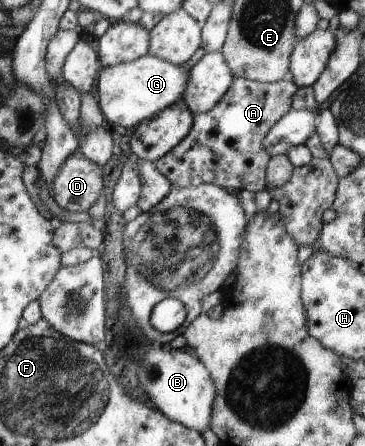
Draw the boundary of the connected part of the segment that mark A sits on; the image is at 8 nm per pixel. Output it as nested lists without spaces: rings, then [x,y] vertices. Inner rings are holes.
[[[234,78],[233,84],[227,88],[225,96],[207,112],[194,115],[191,130],[175,148],[153,161],[155,168],[175,188],[193,187],[203,183],[216,184],[224,189],[250,190],[261,192],[266,188],[266,170],[269,152],[263,148],[263,138],[284,114],[292,109],[293,95],[297,92],[297,85],[292,81],[281,80],[274,83],[262,83],[249,79]]]

